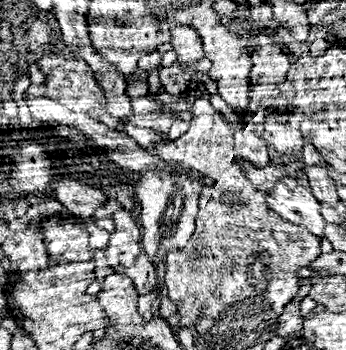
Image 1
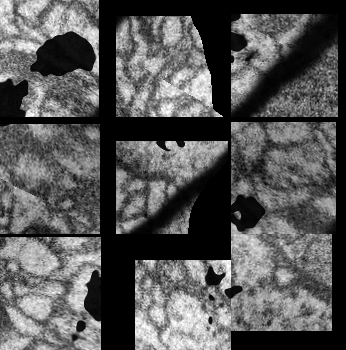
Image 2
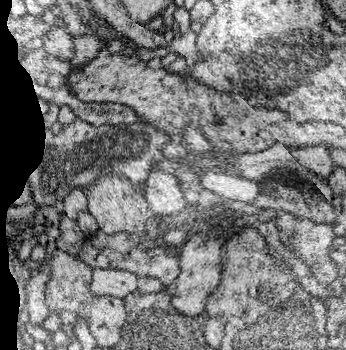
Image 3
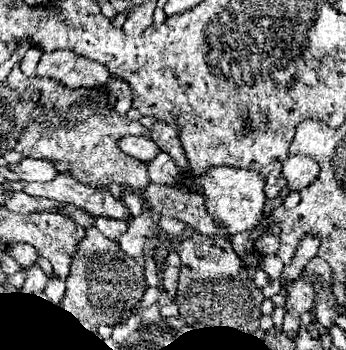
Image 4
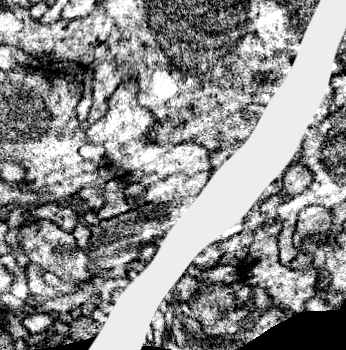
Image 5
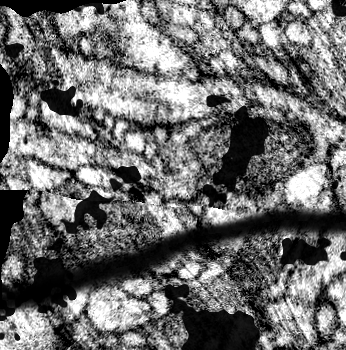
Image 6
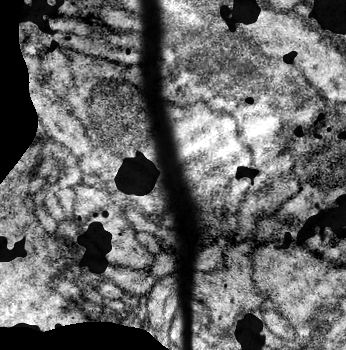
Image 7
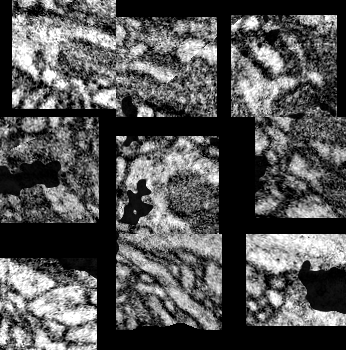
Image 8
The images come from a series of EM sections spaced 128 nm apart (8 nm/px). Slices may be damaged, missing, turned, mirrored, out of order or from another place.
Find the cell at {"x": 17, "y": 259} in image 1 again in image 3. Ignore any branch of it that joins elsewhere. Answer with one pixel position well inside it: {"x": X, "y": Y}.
{"x": 71, "y": 289}

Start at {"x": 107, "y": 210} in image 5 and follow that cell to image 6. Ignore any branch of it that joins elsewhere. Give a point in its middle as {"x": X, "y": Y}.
{"x": 188, "y": 272}

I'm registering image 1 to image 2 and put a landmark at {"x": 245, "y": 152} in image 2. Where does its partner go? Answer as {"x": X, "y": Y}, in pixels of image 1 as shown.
{"x": 18, "y": 280}

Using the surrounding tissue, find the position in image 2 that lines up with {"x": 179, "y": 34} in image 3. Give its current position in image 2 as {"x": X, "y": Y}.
{"x": 0, "y": 282}

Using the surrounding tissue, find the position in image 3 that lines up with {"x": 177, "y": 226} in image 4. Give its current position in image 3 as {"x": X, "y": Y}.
{"x": 232, "y": 266}

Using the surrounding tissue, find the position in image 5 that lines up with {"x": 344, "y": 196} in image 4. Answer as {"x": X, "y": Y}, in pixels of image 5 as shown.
{"x": 341, "y": 189}

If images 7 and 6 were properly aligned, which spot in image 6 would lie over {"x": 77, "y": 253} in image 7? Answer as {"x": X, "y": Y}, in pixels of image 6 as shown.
{"x": 66, "y": 329}

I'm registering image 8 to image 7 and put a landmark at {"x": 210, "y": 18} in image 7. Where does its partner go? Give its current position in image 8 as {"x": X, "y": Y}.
{"x": 128, "y": 79}

